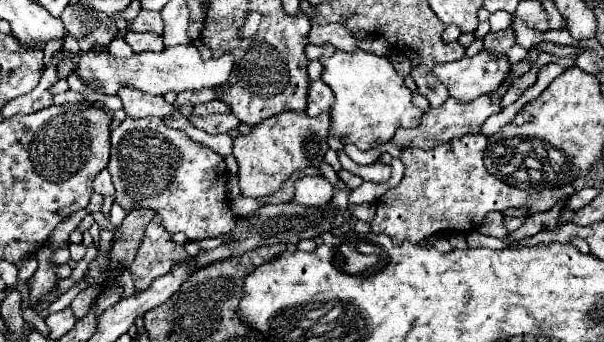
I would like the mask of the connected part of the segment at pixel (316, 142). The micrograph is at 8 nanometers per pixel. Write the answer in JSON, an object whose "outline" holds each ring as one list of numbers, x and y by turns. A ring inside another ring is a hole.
{"outline":[[279,113,279,117,269,117,267,121,263,121,263,125,255,125,251,129,251,133,235,137,233,139,233,155,239,163,239,173,237,175,239,175,241,193,247,195,247,197,271,195,283,185,283,181,291,173,301,171,305,167,319,167,327,149,329,149,329,145,327,145,329,121,331,121,329,113,321,113,319,117,307,117,307,113]]}

